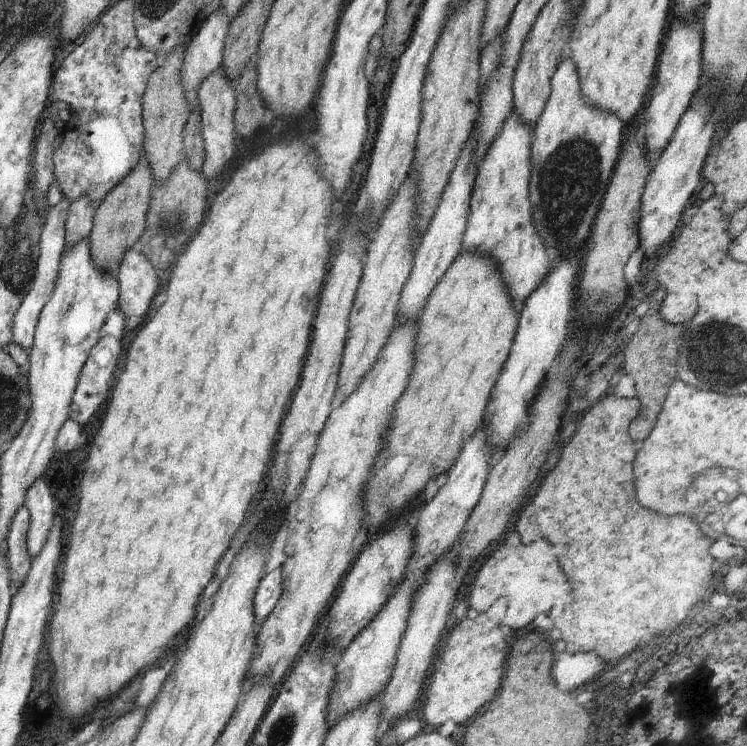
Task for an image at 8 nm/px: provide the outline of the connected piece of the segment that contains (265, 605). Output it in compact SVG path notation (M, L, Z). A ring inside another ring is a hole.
M281 567L276 568L261 579L254 598L254 620L258 627L276 608L282 590L284 590L282 584L284 584L284 578L282 578Z

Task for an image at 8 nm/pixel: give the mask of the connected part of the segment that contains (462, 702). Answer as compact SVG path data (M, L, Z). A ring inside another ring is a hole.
M498 598L492 606L483 613L470 614L470 618L462 620L446 638L446 642L440 648L440 658L434 665L432 674L432 684L428 684L424 692L424 704L422 712L428 724L432 724L434 729L442 726L444 722L452 720L456 725L467 724L472 718L480 713L485 706L498 694L502 686L505 664L509 655L509 640L500 631L500 621L506 616L508 599Z

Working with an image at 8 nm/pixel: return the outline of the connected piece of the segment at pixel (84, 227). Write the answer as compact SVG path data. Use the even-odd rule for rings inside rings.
M78 198L76 202L71 202L67 221L65 222L66 248L72 248L76 242L89 240L90 231L93 227L93 216L95 208L88 198Z

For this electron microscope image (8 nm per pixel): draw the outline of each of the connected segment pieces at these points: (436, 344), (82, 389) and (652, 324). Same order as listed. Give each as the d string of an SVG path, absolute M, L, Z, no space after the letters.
M461 250L458 258L450 265L446 274L438 281L430 293L419 316L414 346L414 366L408 376L408 386L404 394L396 400L388 434L384 438L386 446L380 448L374 461L368 484L362 490L364 518L362 528L378 526L388 518L396 520L404 514L406 506L430 480L444 474L456 462L464 442L483 428L483 416L493 386L510 354L514 335L518 328L519 308L498 272L498 266L486 254Z
M112 335L101 336L100 340L92 348L91 353L88 355L88 360L80 371L70 405L69 418L83 427L98 412L98 408L104 404L104 400L108 396L108 390L110 390L108 382L117 376L118 369L116 366L118 366L122 352L120 341Z
M660 287L652 294L652 298L650 298L650 312L644 318L640 318L638 331L627 344L624 352L623 372L634 378L637 388L635 397L641 404L640 414L632 420L628 427L630 438L638 444L646 440L650 432L652 432L657 416L660 414L668 394L668 389L677 379L678 374L677 358L680 350L680 336L684 334L686 324L678 324L676 326L660 316L660 304L662 304L664 296L666 296L665 288Z

